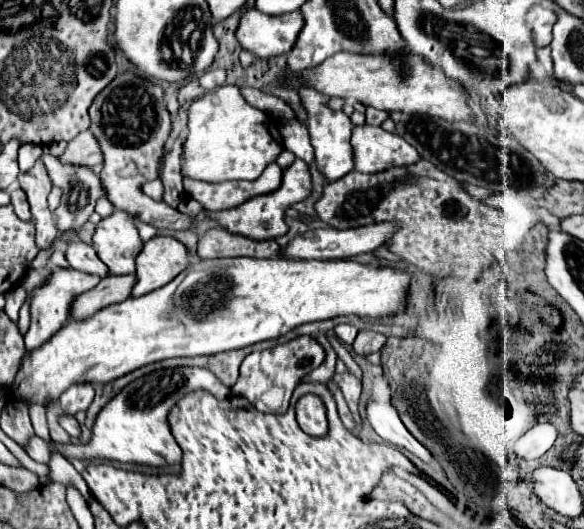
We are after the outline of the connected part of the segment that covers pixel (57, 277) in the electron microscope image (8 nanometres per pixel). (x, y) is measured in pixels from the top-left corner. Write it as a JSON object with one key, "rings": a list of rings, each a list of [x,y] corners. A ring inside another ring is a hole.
{"rings":[[[53,268],[53,274],[49,274],[49,280],[43,288],[37,288],[35,294],[31,294],[31,326],[25,334],[25,350],[33,352],[39,348],[39,344],[47,342],[59,328],[63,328],[71,320],[71,304],[75,296],[95,288],[99,284],[99,276],[91,276],[85,272],[77,272],[73,268]]]}

